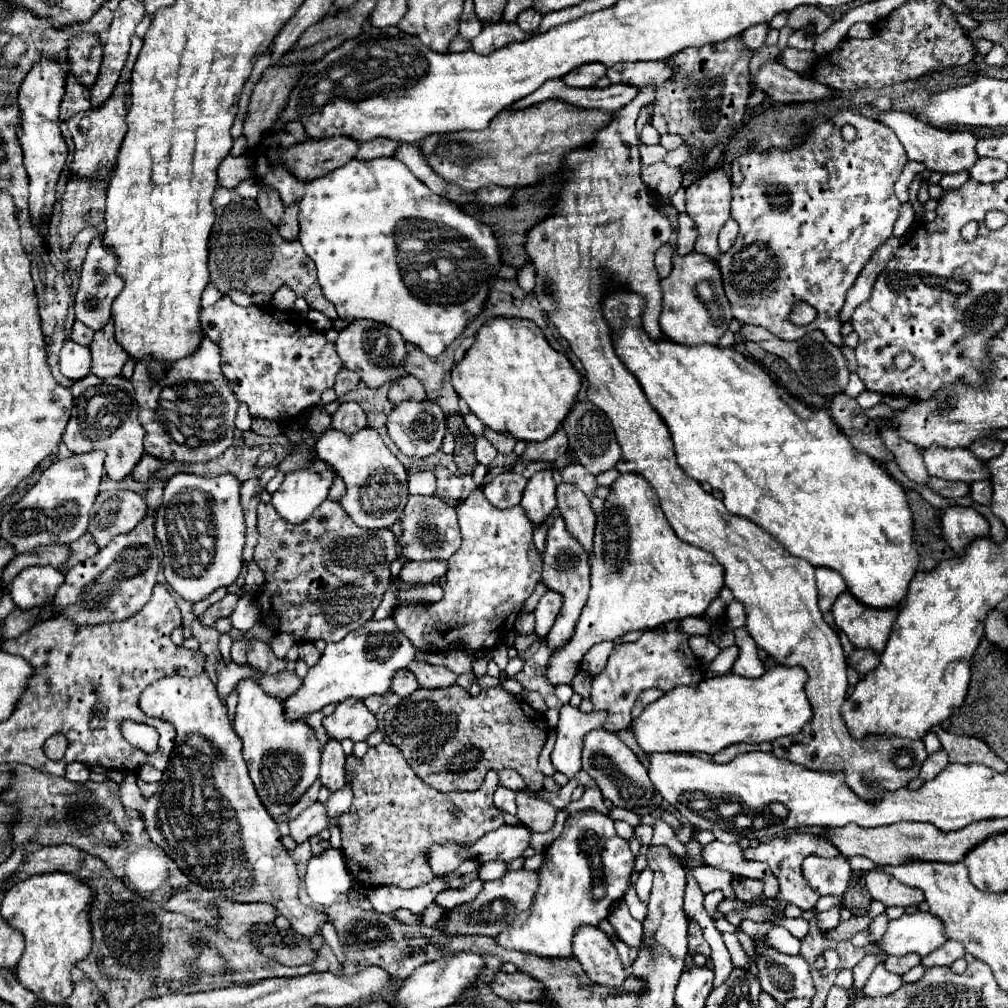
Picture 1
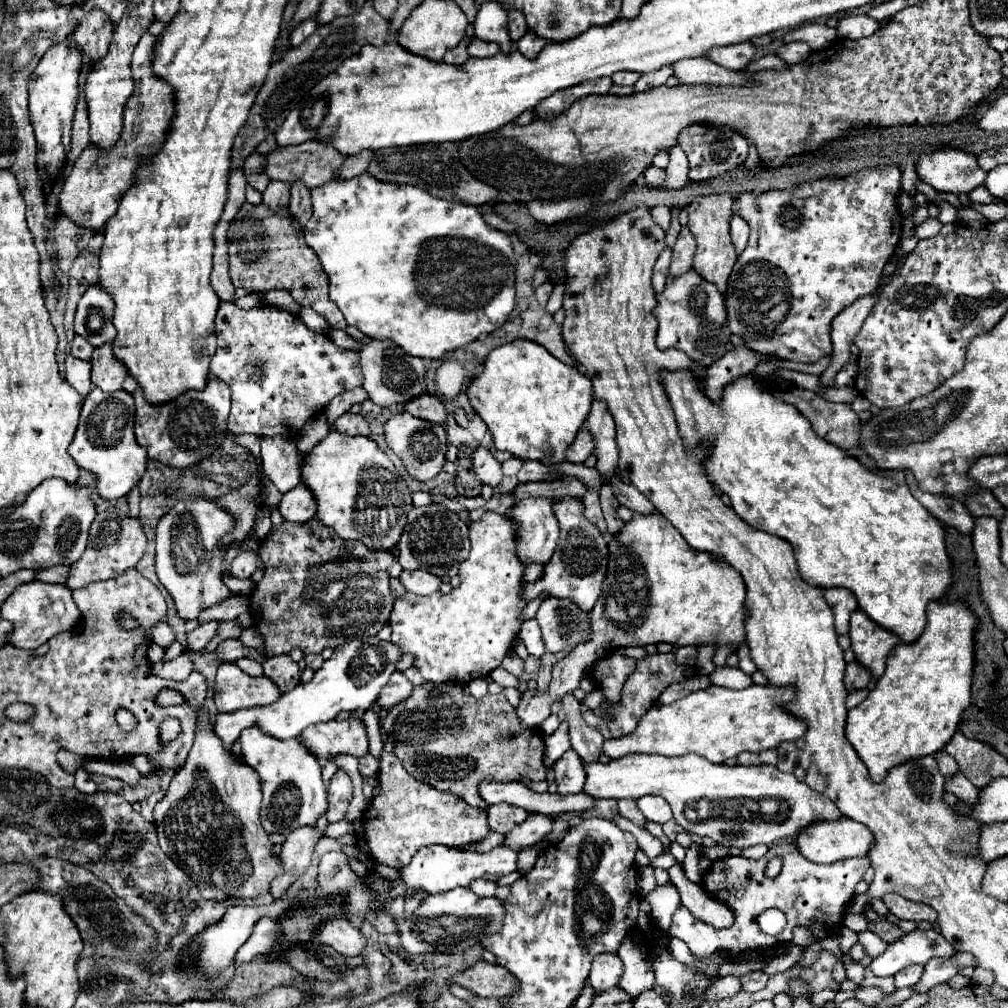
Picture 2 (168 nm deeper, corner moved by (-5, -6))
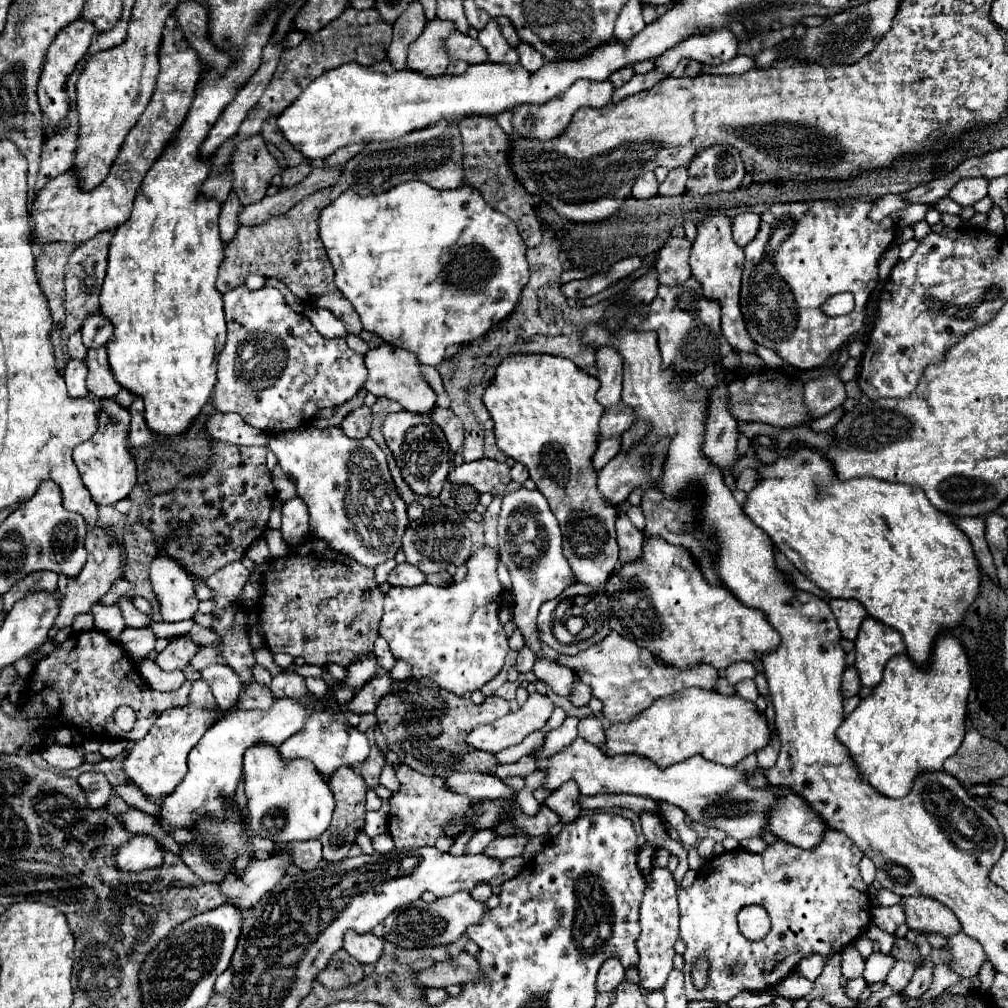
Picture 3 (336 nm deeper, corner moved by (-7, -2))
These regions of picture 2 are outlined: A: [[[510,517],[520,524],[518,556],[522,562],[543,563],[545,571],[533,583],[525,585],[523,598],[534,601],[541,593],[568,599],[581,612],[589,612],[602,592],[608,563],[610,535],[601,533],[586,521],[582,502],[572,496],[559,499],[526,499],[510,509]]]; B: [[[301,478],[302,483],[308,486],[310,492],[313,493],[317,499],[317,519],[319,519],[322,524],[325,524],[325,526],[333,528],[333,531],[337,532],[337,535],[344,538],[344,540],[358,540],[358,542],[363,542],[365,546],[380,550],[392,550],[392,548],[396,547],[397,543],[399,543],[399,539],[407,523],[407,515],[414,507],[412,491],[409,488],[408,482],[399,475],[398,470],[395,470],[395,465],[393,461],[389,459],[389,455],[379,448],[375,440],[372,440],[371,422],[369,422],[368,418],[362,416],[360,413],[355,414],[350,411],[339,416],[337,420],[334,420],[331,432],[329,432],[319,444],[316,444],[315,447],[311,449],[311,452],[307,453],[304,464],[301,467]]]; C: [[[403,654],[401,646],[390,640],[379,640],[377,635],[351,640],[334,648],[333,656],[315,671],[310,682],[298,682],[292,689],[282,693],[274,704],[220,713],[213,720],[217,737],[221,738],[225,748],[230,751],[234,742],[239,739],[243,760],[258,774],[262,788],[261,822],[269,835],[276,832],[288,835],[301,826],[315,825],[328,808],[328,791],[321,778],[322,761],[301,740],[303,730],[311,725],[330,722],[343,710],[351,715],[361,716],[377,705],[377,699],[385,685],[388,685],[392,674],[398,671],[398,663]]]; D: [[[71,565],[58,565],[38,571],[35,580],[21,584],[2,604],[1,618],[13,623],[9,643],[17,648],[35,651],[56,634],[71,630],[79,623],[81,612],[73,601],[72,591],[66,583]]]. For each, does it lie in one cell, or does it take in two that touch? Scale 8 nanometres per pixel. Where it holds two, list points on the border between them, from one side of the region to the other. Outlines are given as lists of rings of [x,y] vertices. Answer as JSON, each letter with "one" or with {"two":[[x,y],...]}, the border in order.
{"A":{"two":[[554,499],[553,513],[558,522],[559,535],[553,553],[543,563]]},"B":{"two":[[332,429],[349,435],[359,434],[370,437]]},"C":{"two":[[300,737],[279,739],[253,724],[240,733],[239,739]]},"D":{"two":[[36,579],[63,583],[65,585]]}}

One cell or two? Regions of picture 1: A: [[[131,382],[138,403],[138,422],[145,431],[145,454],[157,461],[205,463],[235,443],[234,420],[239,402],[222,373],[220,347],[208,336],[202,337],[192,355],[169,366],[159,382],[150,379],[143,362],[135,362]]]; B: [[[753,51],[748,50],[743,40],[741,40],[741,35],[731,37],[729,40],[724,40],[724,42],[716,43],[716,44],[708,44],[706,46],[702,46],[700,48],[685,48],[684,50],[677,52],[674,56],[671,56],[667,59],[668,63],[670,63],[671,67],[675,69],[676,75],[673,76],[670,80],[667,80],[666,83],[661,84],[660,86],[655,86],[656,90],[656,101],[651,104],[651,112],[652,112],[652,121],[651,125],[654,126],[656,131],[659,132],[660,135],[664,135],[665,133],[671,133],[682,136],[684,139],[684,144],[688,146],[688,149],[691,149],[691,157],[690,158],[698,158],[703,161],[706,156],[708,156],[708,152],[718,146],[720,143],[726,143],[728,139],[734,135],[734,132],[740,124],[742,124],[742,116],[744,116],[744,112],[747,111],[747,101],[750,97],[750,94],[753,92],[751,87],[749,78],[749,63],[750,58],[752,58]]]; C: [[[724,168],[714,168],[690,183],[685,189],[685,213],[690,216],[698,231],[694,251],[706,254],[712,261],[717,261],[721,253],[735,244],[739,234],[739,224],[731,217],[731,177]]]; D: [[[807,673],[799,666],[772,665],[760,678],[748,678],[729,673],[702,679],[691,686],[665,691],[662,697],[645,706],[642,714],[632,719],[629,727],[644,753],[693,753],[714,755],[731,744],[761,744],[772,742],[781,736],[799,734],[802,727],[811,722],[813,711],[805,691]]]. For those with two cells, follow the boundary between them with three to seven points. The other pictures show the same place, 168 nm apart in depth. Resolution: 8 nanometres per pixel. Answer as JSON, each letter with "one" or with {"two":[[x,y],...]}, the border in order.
{"A":"one","B":"one","C":{"two":[[731,217],[721,226],[718,233],[717,242],[721,252]]},"D":"one"}

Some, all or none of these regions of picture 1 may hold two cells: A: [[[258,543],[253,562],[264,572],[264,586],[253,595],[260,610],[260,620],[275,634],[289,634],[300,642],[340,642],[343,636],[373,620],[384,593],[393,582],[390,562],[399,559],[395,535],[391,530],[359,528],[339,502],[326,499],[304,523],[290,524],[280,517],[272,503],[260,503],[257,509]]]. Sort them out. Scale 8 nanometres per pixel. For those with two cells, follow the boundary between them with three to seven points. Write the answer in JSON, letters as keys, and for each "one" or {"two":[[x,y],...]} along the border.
{"A":"one"}

